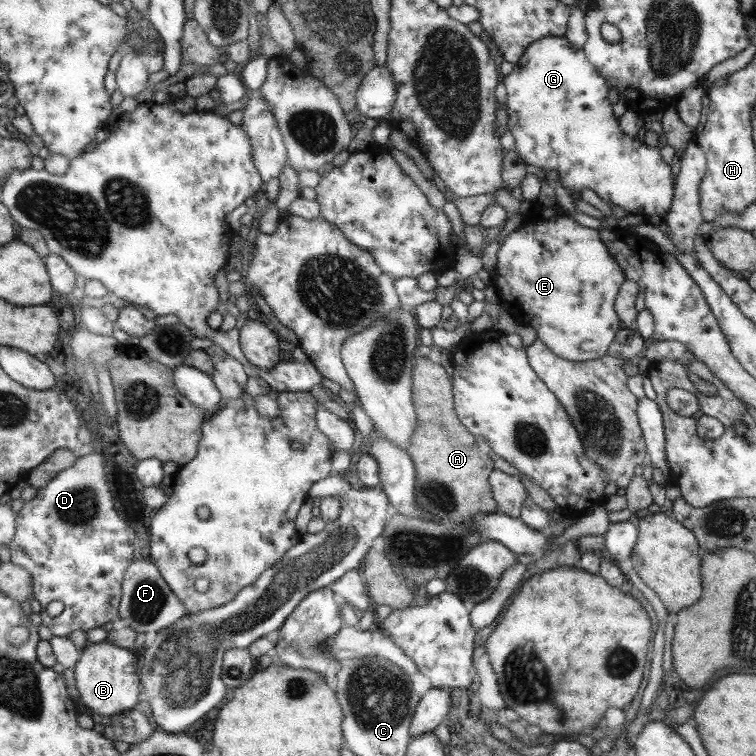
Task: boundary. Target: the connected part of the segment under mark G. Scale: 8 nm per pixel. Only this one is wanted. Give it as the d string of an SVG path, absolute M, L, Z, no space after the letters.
M566 36L538 39L502 82L507 91L508 128L515 140L513 152L520 160L542 169L543 174L555 170L571 196L580 194L582 188L590 188L609 206L616 204L628 214L643 214L647 219L667 214L675 193L672 168L664 162L660 150L636 142L636 137L628 138L620 128L608 102L606 78L585 55L583 47L574 45Z

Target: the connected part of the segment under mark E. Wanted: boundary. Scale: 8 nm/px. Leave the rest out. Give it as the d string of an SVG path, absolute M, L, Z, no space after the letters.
M568 214L556 220L542 220L542 224L523 224L500 242L496 268L486 278L500 293L500 308L506 308L520 326L534 328L537 338L545 341L546 347L558 357L587 362L607 356L608 346L620 330L616 294L620 294L621 284L627 278L608 245L601 239L599 230L580 226L568 218Z

